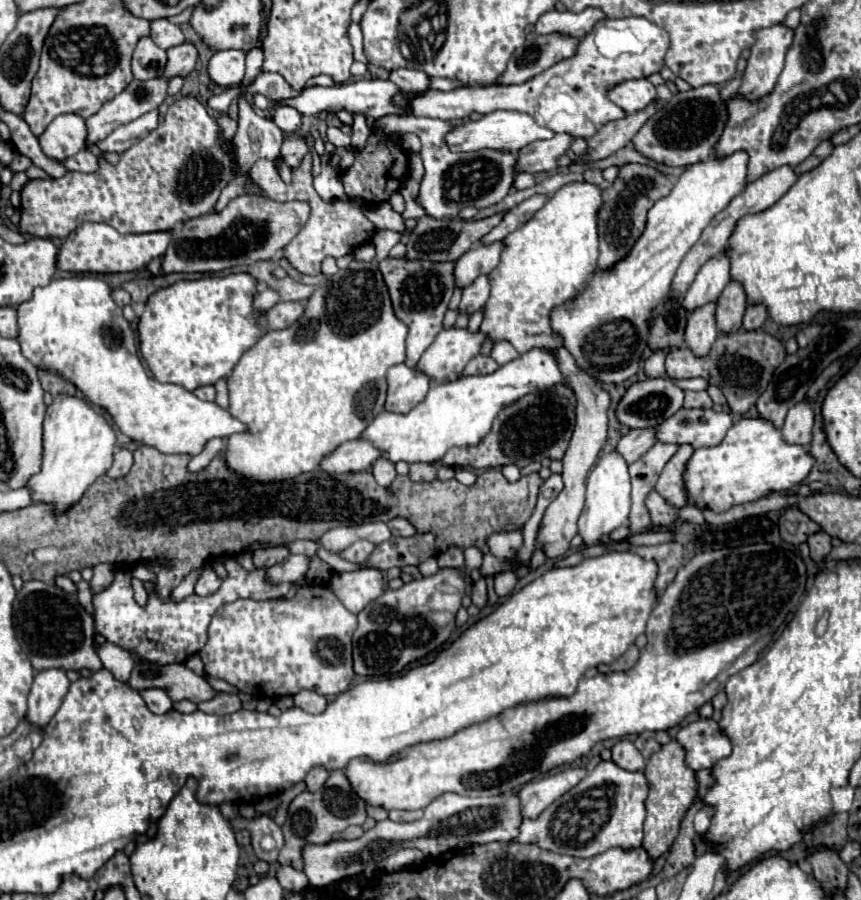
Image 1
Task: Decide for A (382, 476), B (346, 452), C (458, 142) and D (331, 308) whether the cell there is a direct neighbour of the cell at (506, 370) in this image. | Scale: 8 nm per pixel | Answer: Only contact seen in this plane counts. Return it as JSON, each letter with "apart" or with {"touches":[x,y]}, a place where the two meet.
{"A":{"touches":[389,460]},"B":{"touches":[374,445]},"C":"apart","D":{"touches":[371,422]}}

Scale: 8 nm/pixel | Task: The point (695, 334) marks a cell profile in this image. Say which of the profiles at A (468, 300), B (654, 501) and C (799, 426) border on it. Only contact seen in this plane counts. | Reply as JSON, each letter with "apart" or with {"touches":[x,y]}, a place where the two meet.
{"A":"apart","B":"apart","C":"apart"}

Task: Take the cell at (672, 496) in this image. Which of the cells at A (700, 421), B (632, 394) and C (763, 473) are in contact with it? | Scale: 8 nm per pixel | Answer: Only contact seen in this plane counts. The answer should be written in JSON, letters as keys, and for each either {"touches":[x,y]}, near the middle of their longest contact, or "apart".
{"A":{"touches":[688,444]},"B":"apart","C":{"touches":[683,475]}}

